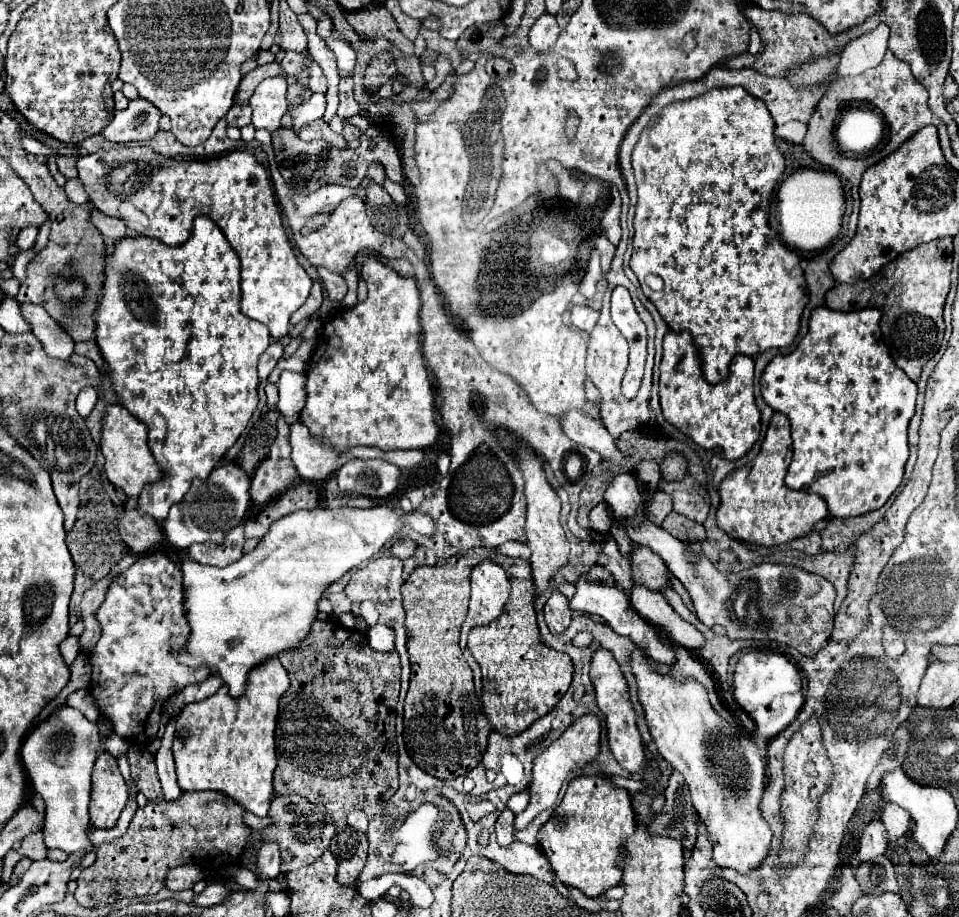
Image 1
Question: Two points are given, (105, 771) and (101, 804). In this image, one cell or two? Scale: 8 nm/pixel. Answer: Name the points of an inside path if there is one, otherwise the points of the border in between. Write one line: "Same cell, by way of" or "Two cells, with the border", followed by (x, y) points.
Same cell, by way of (98, 788)

